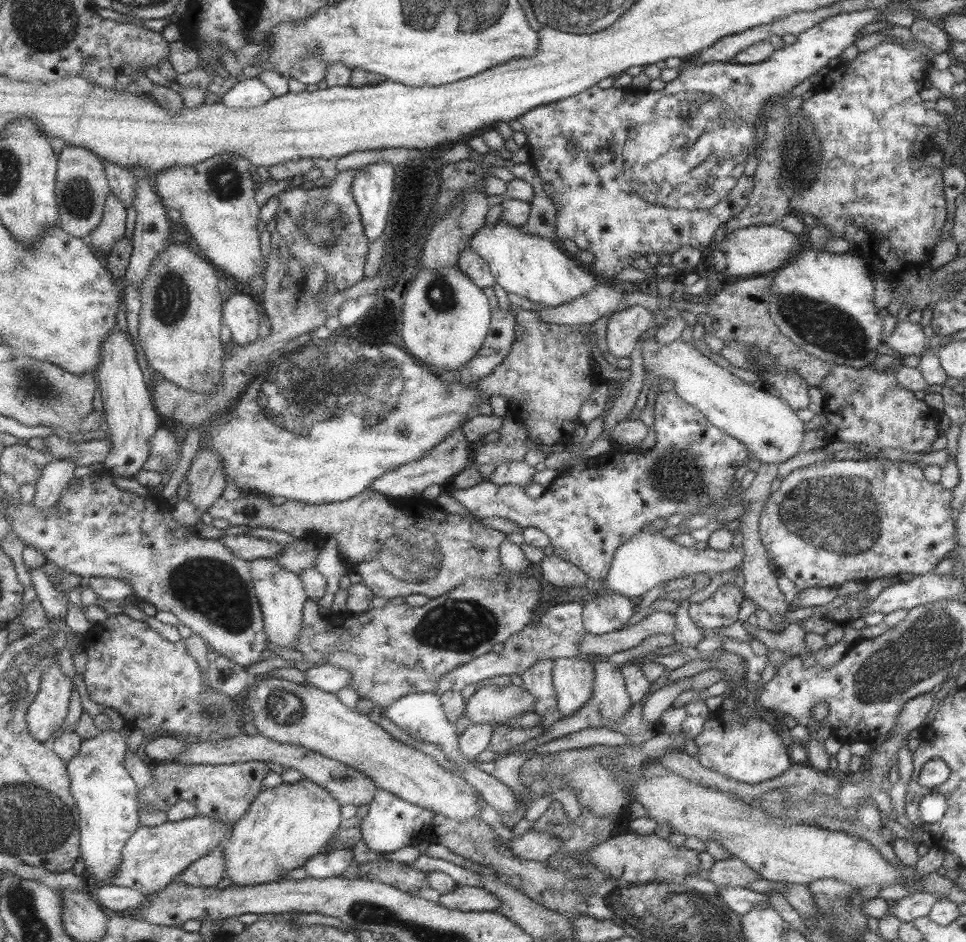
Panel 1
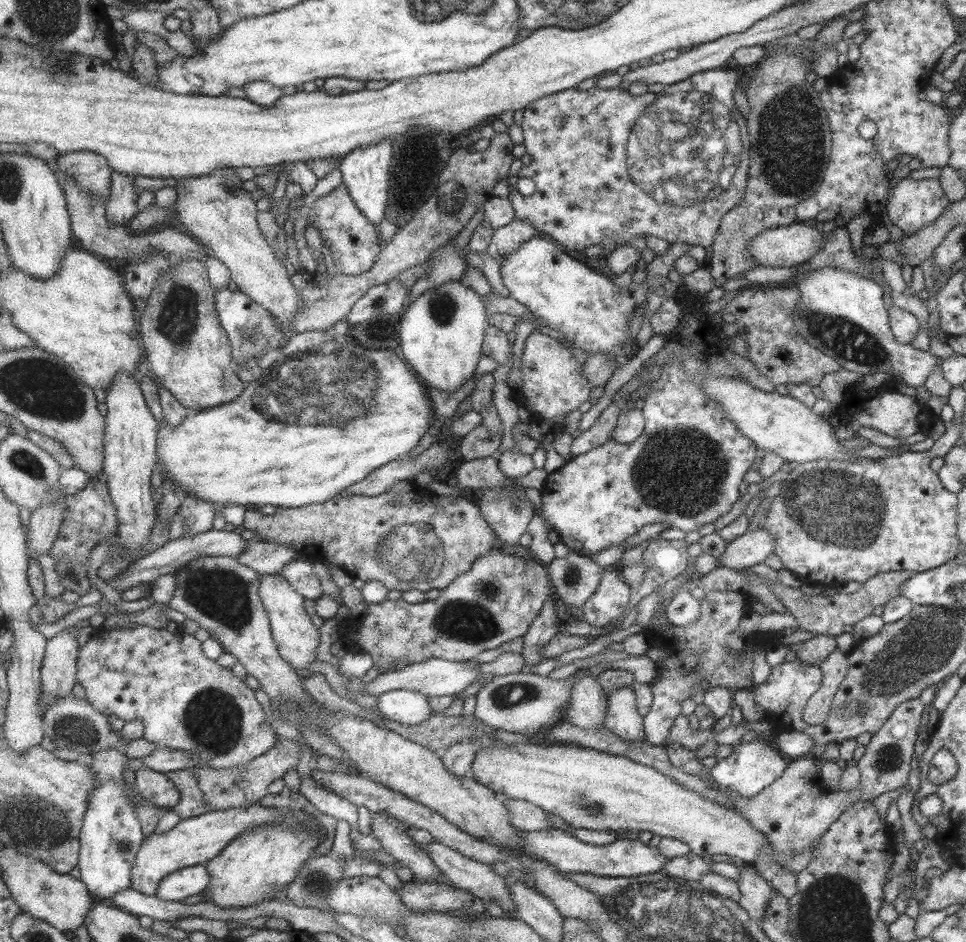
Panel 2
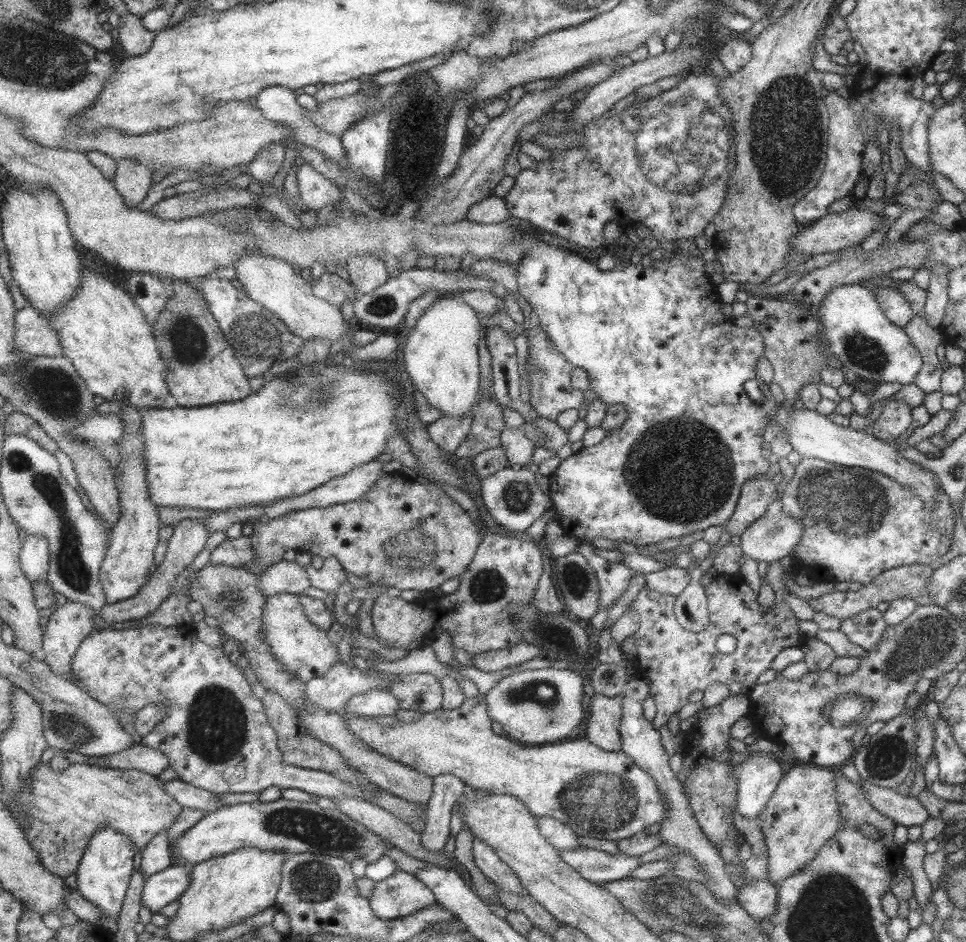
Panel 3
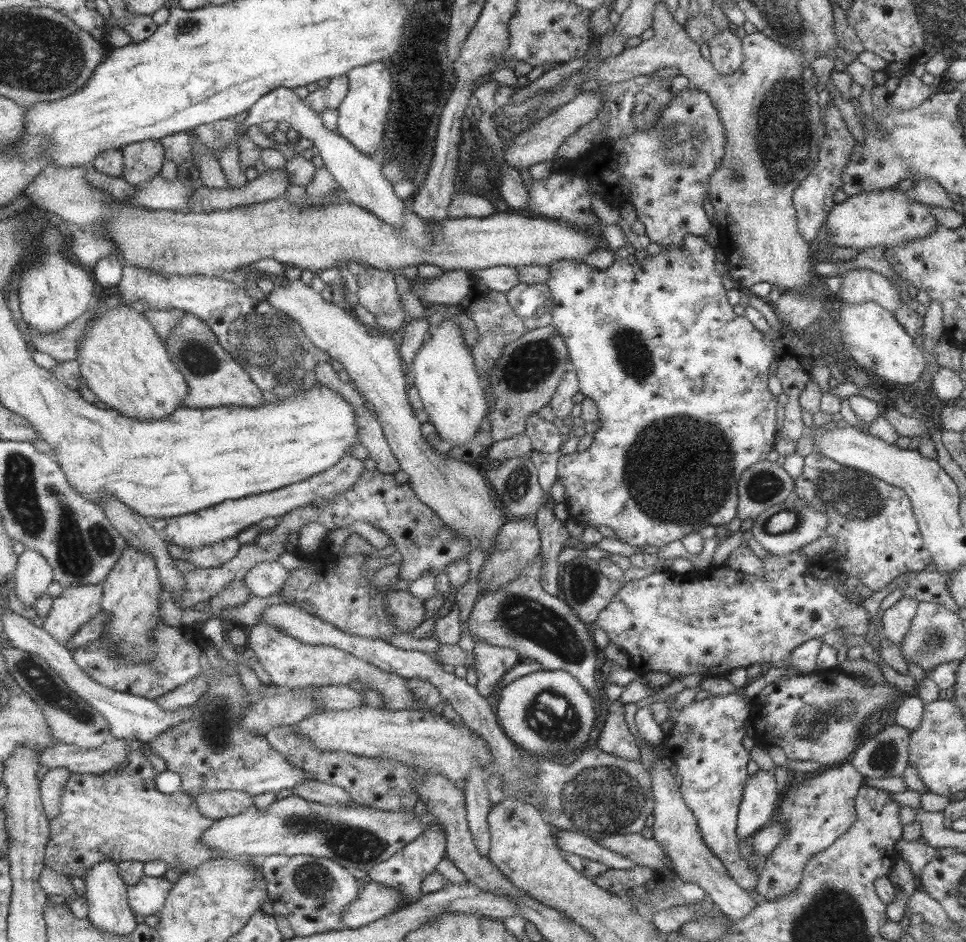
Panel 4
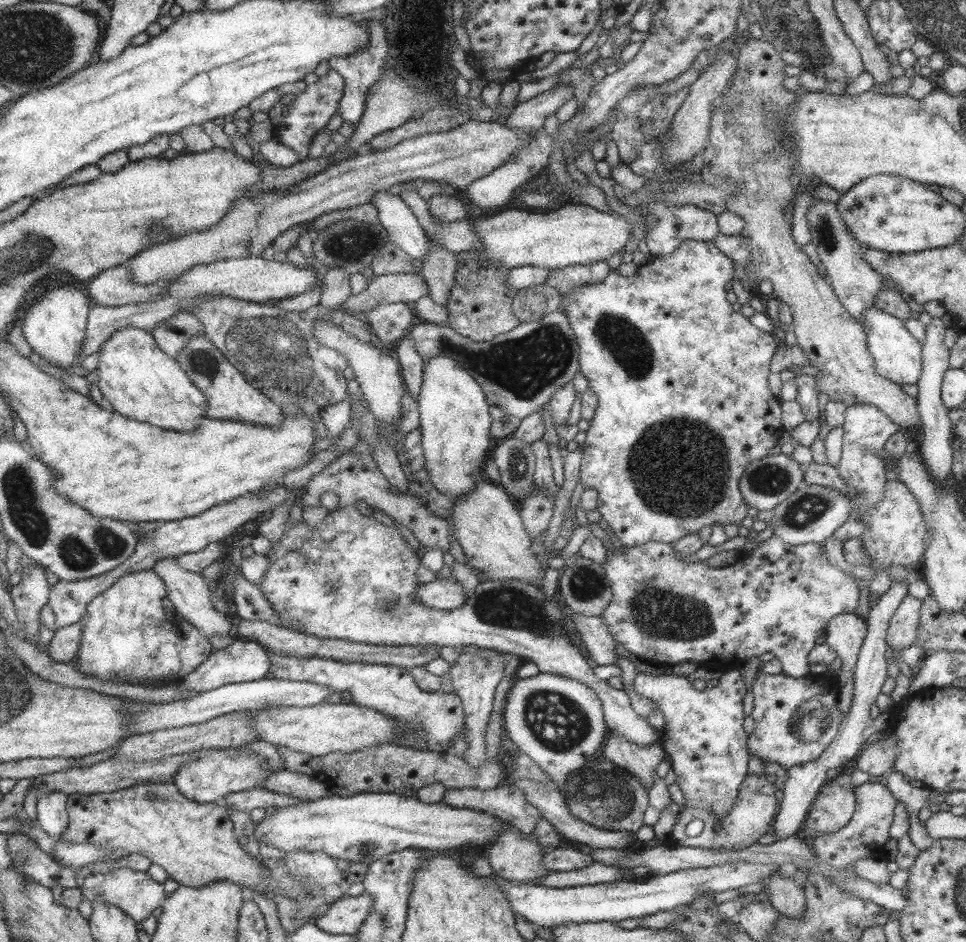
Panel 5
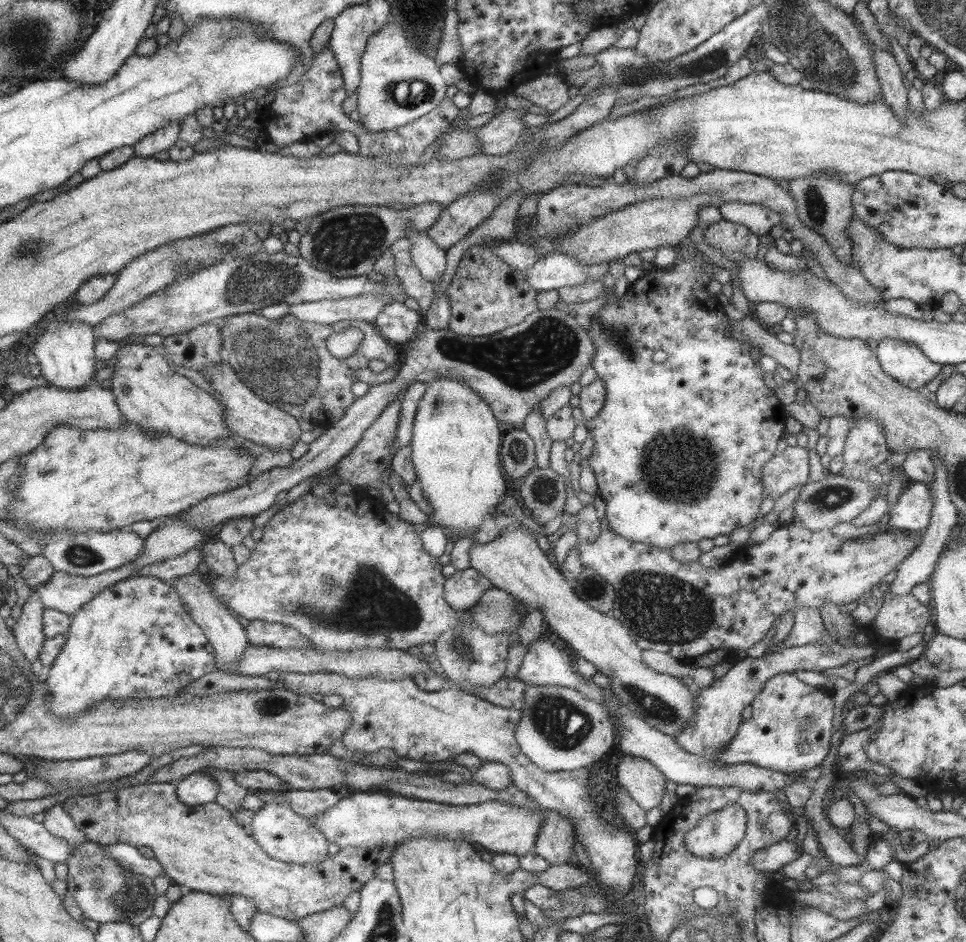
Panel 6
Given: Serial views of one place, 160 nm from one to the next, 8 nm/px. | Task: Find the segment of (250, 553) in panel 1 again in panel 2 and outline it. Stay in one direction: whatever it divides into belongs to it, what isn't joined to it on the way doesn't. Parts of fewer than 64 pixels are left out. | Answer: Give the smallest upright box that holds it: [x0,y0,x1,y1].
[110,529,246,592]

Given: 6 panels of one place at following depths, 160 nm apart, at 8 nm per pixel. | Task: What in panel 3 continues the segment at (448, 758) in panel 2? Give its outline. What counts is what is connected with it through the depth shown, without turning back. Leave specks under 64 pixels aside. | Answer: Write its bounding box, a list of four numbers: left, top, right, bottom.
[419,774,465,852]

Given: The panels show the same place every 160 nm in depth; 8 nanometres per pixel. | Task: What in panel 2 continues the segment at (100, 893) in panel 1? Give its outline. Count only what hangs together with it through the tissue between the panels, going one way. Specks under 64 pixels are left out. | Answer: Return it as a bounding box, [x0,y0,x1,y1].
[108,888,197,920]

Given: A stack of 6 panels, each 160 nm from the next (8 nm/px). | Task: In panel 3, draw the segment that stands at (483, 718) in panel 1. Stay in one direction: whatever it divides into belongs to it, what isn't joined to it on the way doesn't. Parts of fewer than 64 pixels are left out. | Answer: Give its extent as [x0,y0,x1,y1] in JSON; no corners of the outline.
[484,667,586,745]

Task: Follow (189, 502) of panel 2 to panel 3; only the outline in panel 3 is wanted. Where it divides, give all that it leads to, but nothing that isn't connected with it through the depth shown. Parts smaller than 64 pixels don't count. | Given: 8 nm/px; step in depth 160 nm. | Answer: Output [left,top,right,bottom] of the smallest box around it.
[101,518,210,624]

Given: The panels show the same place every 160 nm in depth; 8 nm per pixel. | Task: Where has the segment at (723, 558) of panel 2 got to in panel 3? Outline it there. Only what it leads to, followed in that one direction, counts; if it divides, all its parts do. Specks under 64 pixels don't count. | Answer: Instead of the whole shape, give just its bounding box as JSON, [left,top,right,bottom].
[739,502,802,563]

